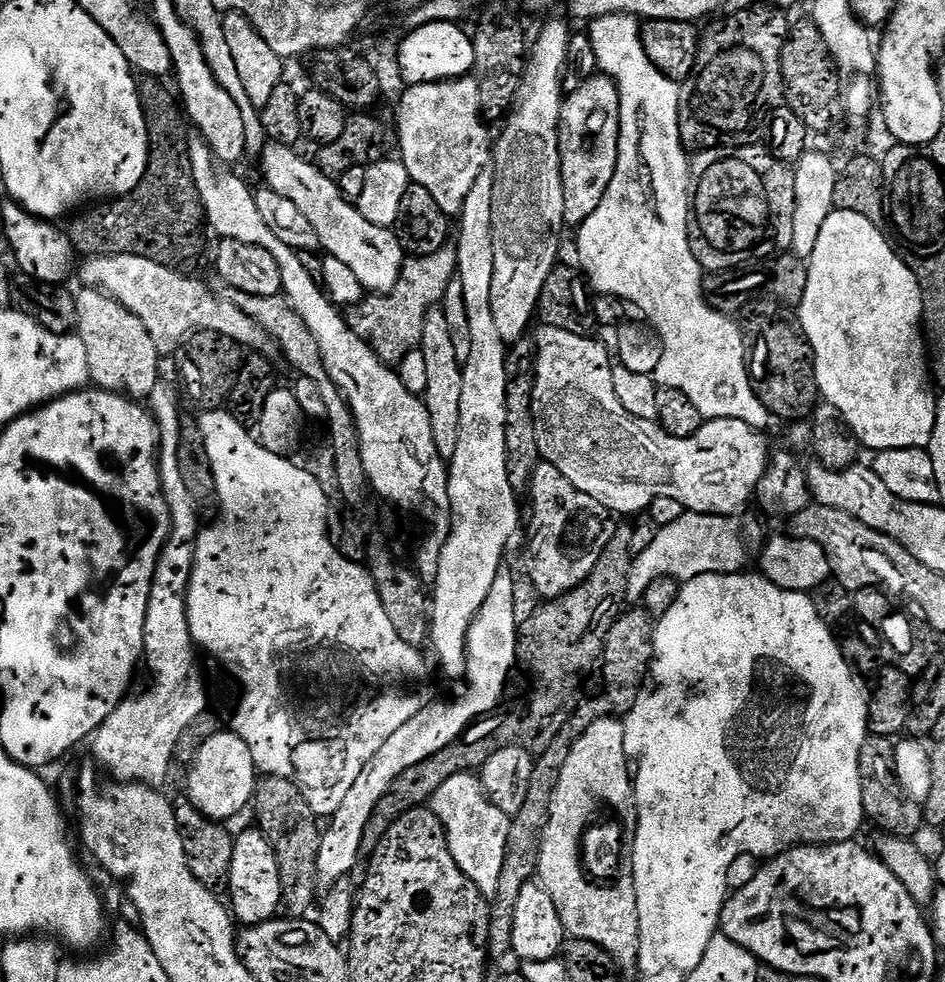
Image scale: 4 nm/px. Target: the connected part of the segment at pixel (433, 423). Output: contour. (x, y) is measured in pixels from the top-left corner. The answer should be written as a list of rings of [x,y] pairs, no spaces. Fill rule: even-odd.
[[[437,306],[428,313],[419,350],[425,356],[427,383],[422,399],[430,414],[430,431],[434,433],[434,446],[440,457],[445,462],[450,462],[454,458],[454,452],[458,450],[458,430],[462,422],[462,374],[464,370],[454,350],[449,323],[446,322],[443,307]]]

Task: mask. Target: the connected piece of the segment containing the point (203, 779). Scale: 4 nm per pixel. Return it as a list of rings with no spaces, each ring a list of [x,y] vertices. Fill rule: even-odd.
[[[230,730],[220,731],[202,746],[189,772],[191,774],[186,793],[189,803],[211,820],[225,822],[242,808],[250,806],[255,797],[258,769],[253,754],[246,742]]]

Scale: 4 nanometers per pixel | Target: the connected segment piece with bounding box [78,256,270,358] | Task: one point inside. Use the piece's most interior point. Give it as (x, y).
(170, 304)

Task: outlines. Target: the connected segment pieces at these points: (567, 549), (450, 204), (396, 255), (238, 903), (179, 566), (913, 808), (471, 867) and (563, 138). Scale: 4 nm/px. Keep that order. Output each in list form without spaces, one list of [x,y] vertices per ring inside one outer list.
[[[541,462],[532,472],[530,497],[532,496],[532,557],[527,557],[526,575],[531,580],[536,595],[540,598],[559,598],[567,595],[582,584],[594,570],[595,563],[606,550],[614,529],[614,516],[606,506],[602,506],[590,494],[578,490],[562,470],[547,462]]]
[[[475,75],[461,76],[459,80],[443,80],[437,84],[413,84],[403,89],[400,109],[396,112],[396,128],[400,131],[399,159],[406,166],[411,183],[426,186],[434,202],[450,218],[459,217],[466,196],[478,182],[478,174],[489,167],[494,156],[494,136],[488,133],[489,125],[480,114],[480,84]]]
[[[269,143],[262,153],[264,159],[264,178],[267,187],[272,188],[282,198],[290,198],[302,214],[306,214],[306,222],[314,226],[320,239],[320,248],[329,256],[333,256],[350,266],[361,285],[372,294],[383,294],[394,290],[400,281],[400,271],[406,259],[404,247],[392,228],[374,226],[374,222],[366,222],[362,218],[359,207],[350,202],[340,192],[339,183],[327,176],[311,159],[303,160],[296,153],[295,147],[286,144]]]
[[[251,830],[235,837],[235,842],[234,858],[230,866],[230,882],[226,893],[230,901],[230,911],[241,925],[261,924],[273,919],[282,908],[280,871],[276,855],[264,833],[259,830]]]
[[[161,463],[160,481],[172,529],[168,531],[168,540],[156,563],[150,602],[146,606],[142,660],[145,665],[148,663],[152,681],[141,696],[133,695],[121,700],[110,718],[96,729],[91,741],[97,758],[116,775],[113,777],[117,781],[143,782],[153,786],[163,785],[167,778],[168,767],[176,760],[176,747],[182,738],[182,730],[186,730],[198,714],[210,708],[208,684],[204,681],[203,670],[196,665],[198,649],[192,642],[188,621],[188,587],[196,561],[196,538],[202,527],[201,513],[196,507],[196,500],[190,498],[190,490],[186,490],[182,470],[178,470],[176,463]]]
[[[869,735],[862,746],[860,755],[860,777],[862,778],[862,798],[864,815],[885,833],[905,838],[915,837],[920,827],[925,827],[924,810],[921,801],[910,798],[898,782],[896,773],[896,750],[893,741],[886,736]]]
[[[471,772],[454,774],[447,782],[442,782],[430,801],[432,813],[442,822],[448,839],[448,849],[454,862],[478,886],[485,898],[498,894],[498,878],[502,878],[502,866],[508,849],[512,821],[505,812],[498,810],[494,802],[484,792],[479,775]]]
[[[597,74],[567,93],[560,111],[560,169],[564,191],[564,223],[579,226],[598,210],[598,202],[614,178],[620,141],[620,95],[616,81]]]

